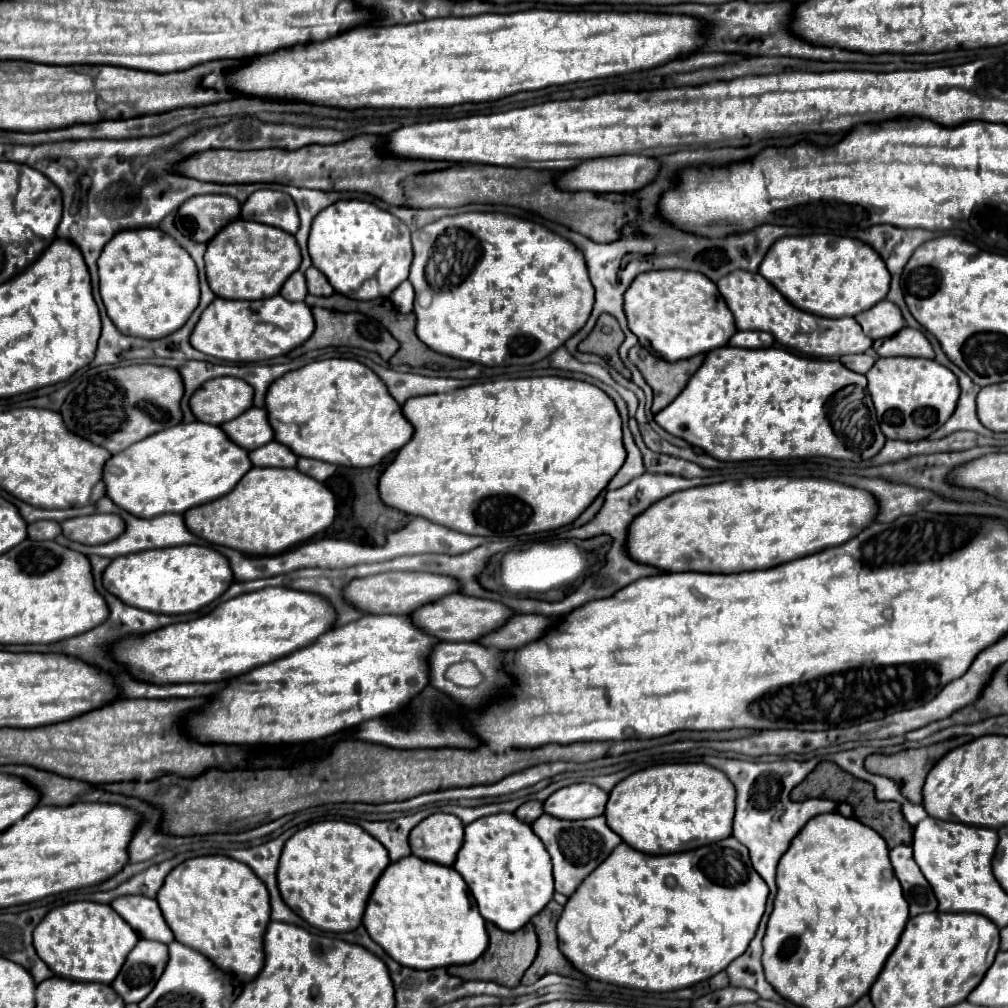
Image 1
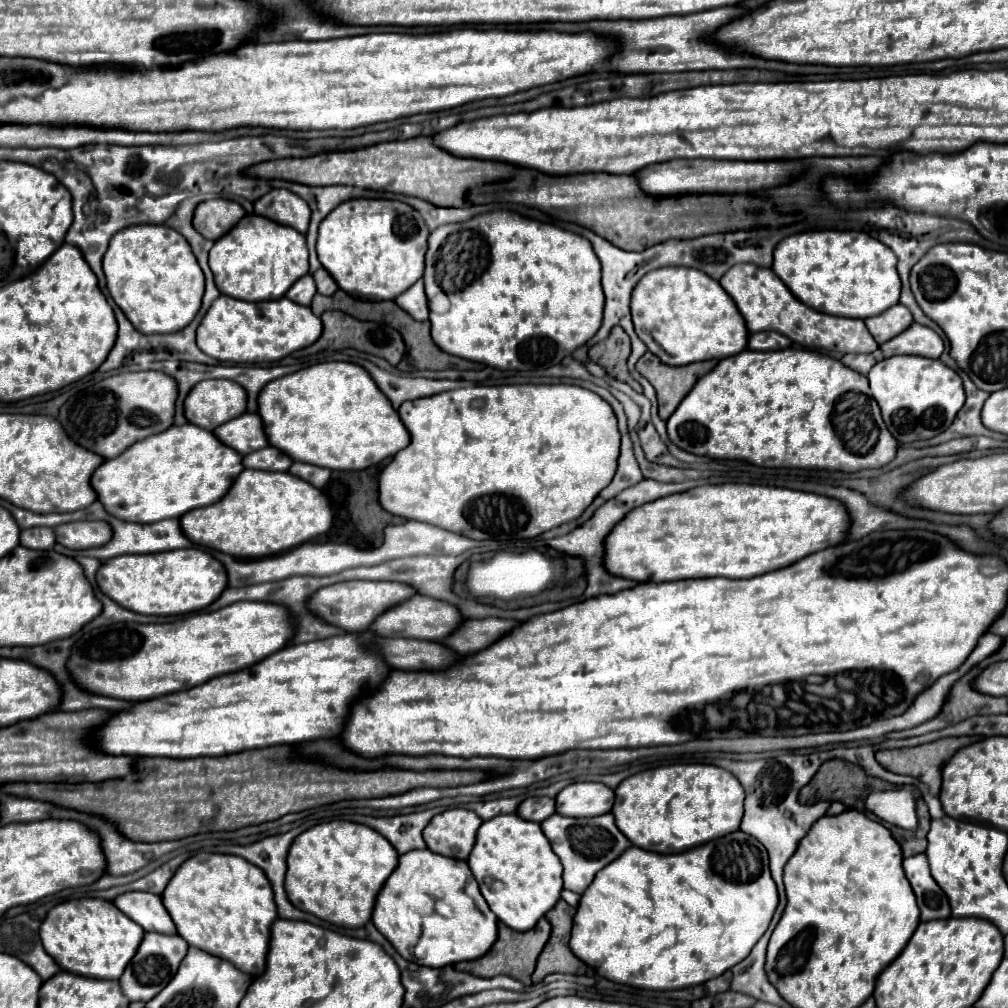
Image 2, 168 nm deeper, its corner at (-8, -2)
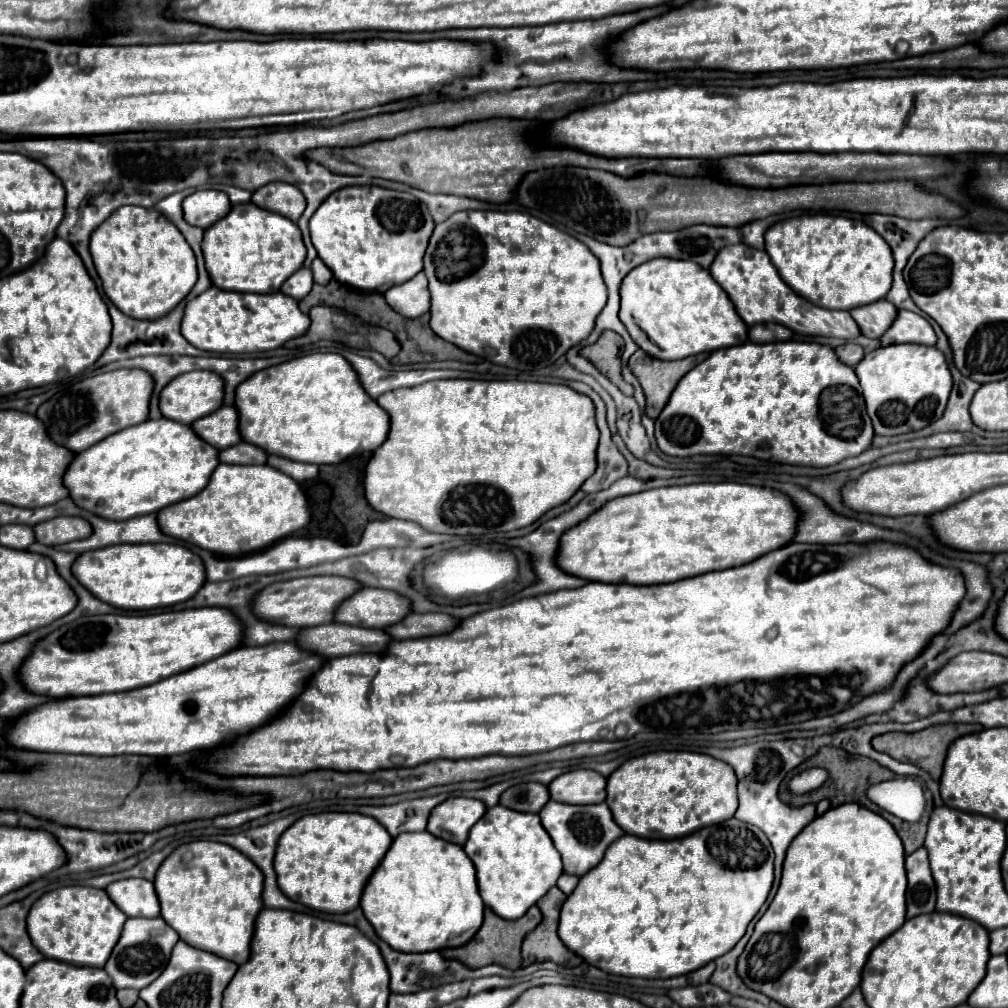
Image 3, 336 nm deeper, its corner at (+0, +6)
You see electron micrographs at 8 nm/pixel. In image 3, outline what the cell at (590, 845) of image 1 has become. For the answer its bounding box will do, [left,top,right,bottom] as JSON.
[540,800,624,876]

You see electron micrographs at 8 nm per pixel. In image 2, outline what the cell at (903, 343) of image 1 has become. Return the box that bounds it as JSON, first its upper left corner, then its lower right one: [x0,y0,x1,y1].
[880,324,944,358]

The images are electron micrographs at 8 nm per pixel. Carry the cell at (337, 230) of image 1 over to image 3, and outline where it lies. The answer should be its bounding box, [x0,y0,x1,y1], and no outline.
[310,186,434,292]

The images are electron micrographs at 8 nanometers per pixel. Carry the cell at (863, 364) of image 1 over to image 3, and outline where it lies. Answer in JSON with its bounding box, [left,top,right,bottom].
[834,342,864,368]

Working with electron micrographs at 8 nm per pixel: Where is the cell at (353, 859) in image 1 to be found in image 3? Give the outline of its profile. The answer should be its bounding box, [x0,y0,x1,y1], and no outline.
[274,812,392,912]

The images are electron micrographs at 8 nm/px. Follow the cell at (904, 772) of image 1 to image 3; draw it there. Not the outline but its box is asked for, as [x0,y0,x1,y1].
[872,722,982,780]

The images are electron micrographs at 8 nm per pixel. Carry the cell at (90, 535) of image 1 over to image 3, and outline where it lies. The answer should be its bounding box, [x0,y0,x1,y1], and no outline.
[34,516,92,546]

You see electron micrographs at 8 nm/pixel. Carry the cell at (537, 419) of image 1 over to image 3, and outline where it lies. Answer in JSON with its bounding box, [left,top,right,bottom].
[364,380,600,536]

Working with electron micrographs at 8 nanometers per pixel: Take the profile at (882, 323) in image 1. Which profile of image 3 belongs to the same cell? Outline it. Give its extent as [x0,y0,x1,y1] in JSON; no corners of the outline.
[850,300,898,338]

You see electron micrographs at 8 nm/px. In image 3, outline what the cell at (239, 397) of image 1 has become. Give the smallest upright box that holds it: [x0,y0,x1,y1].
[160,370,224,424]

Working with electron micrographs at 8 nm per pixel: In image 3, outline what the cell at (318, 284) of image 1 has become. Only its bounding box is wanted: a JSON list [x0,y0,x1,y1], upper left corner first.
[312,258,332,284]

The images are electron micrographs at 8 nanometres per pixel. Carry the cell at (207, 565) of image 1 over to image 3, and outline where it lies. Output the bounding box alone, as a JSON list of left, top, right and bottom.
[72,544,206,610]

